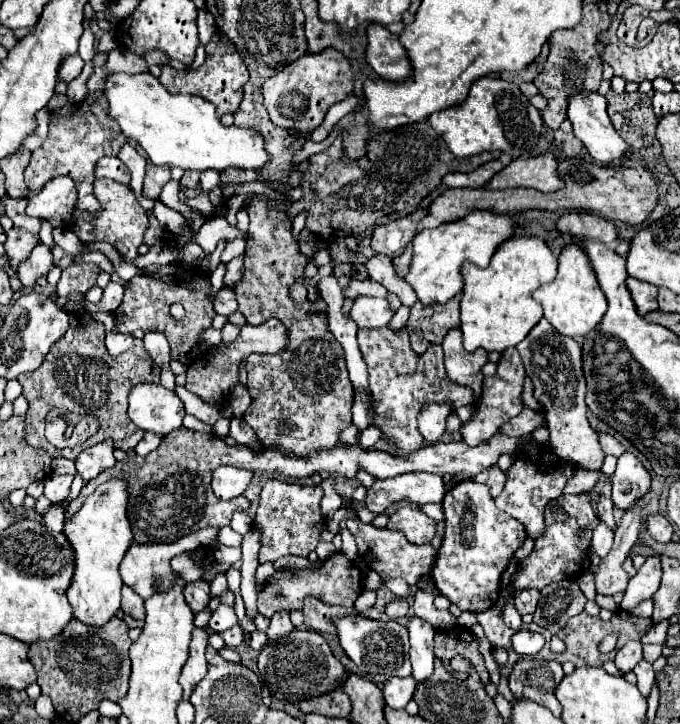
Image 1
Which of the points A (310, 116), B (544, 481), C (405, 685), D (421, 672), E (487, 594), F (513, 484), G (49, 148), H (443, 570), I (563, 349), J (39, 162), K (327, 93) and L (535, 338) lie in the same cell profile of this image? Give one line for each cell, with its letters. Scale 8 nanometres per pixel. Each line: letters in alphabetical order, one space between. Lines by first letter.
A K
B F
C
D
E H
G J
I L

